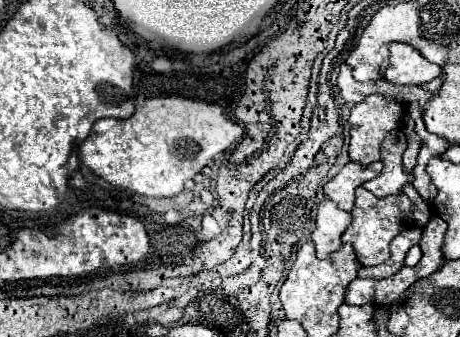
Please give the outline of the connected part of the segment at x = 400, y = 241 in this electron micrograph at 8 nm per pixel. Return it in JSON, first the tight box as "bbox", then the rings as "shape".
{"bbox":[358,226,422,280],"shape":[[[418,226],[408,228],[406,232],[400,232],[400,234],[392,240],[392,244],[390,244],[390,252],[392,252],[390,260],[388,260],[386,264],[378,264],[376,268],[360,268],[360,270],[358,270],[358,276],[360,276],[360,278],[376,278],[376,280],[394,276],[394,274],[404,266],[404,258],[406,258],[406,254],[408,254],[408,250],[410,250],[414,244],[418,244],[420,236],[422,236],[422,228],[418,228]]]}

